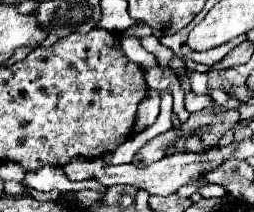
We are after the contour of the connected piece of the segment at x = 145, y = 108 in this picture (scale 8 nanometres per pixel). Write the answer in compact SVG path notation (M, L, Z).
M150 90L146 100L138 106L138 116L136 116L136 122L134 122L134 134L152 126L158 118L158 112L160 112L160 92Z

